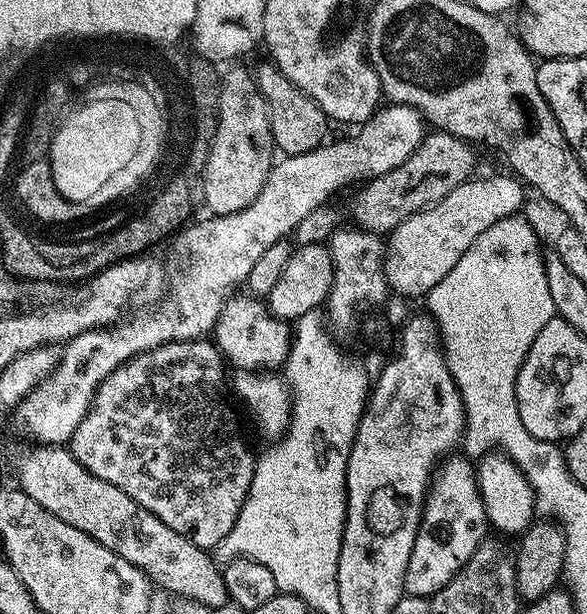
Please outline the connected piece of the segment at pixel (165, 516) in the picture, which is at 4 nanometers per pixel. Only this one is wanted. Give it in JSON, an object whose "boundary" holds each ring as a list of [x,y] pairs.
{"boundary":[[[206,338],[168,342],[164,346],[156,346],[152,350],[142,352],[139,356],[133,356],[128,362],[121,364],[115,372],[108,374],[108,378],[104,378],[104,382],[98,388],[98,393],[95,394],[94,400],[90,404],[88,414],[82,419],[80,426],[76,426],[68,445],[76,462],[80,462],[80,466],[84,466],[84,470],[96,474],[96,478],[104,478],[104,482],[112,482],[112,486],[120,486],[120,490],[124,490],[124,494],[128,494],[128,498],[140,502],[140,506],[144,506],[144,510],[152,510],[152,514],[156,514],[156,518],[160,518],[160,522],[164,522],[164,526],[172,526],[172,530],[184,534],[196,546],[207,550],[217,549],[218,543],[226,537],[228,530],[232,530],[232,526],[248,498],[248,490],[252,486],[256,463],[255,453],[250,453],[245,438],[238,433],[238,424],[234,421],[233,410],[226,408],[226,396],[222,393],[225,388],[226,391],[228,388],[228,372],[226,376],[225,367],[227,368],[227,365],[224,363],[222,353],[218,351],[217,344]]]}

